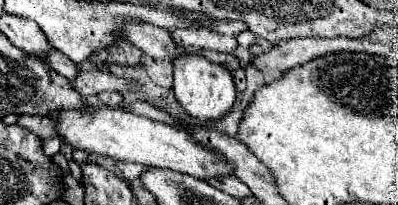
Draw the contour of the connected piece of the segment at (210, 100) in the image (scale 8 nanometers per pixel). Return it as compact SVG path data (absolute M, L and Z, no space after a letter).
M185 54L173 60L173 72L175 72L173 74L175 76L175 82L173 82L175 98L185 108L185 112L189 112L193 118L217 120L225 112L229 112L229 108L233 106L235 82L233 82L231 72L223 68L221 64L213 64L201 54Z

